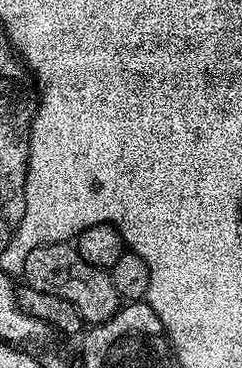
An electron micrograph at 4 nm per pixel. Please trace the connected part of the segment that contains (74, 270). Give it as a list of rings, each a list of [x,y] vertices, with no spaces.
[[[65,242],[33,248],[33,252],[25,256],[25,268],[21,278],[26,285],[37,288],[37,292],[53,292],[53,296],[61,296],[61,300],[69,300],[69,304],[73,304],[73,308],[81,312],[84,323],[87,324],[109,320],[119,311],[121,305],[117,288],[113,288],[110,273],[81,260],[74,245]]]

